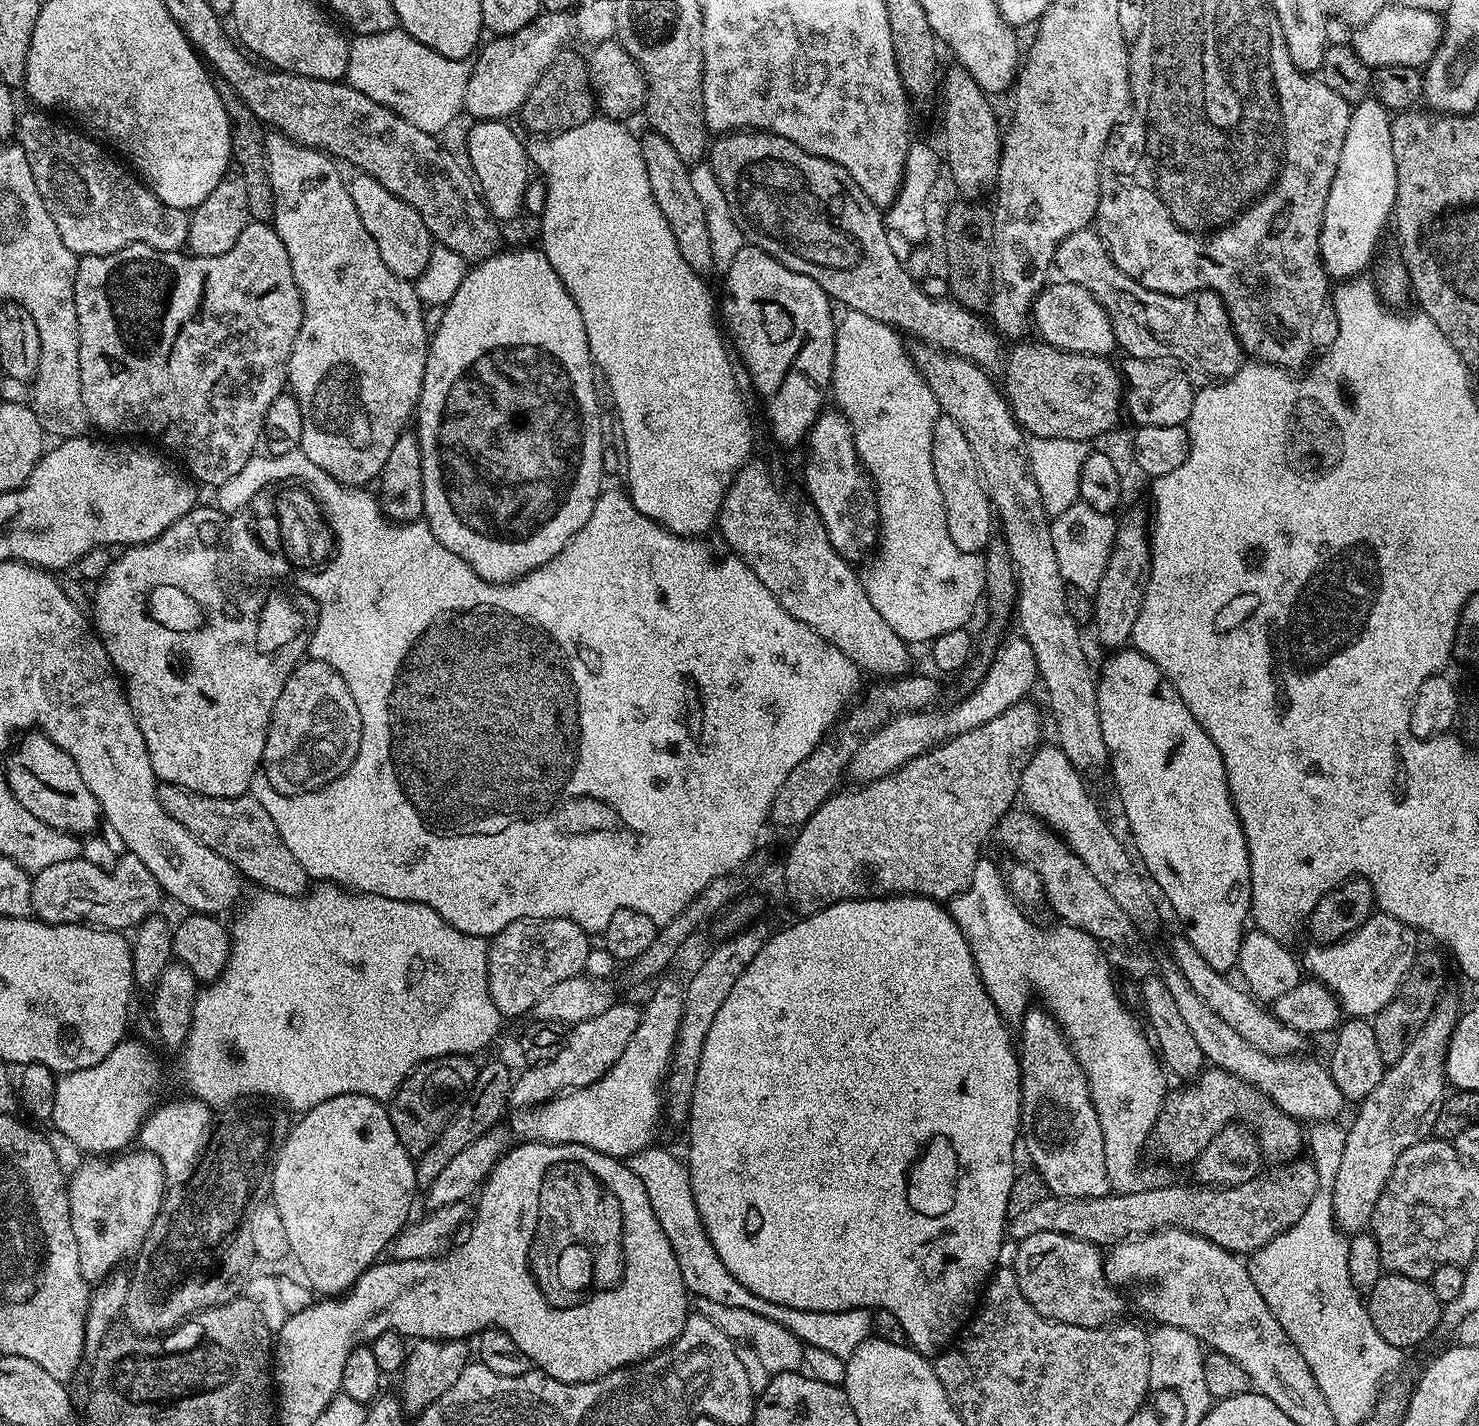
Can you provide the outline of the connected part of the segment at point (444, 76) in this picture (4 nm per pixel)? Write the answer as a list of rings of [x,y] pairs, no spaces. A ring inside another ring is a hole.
[[[403,30],[380,32],[377,36],[361,36],[351,41],[348,50],[348,75],[347,83],[354,90],[362,90],[366,98],[374,98],[382,106],[394,110],[406,122],[414,122],[418,130],[426,130],[433,134],[440,134],[443,128],[452,124],[456,115],[464,112],[464,99],[466,98],[466,86],[470,82],[470,74],[476,65],[476,56],[467,56],[464,60],[446,58],[430,46],[422,46],[422,42],[413,40]]]

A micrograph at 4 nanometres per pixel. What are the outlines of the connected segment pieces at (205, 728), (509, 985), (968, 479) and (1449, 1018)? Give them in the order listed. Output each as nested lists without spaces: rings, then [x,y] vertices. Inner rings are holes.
[[[197,506],[191,508],[182,518],[178,518],[178,522],[171,524],[156,540],[125,547],[121,551],[124,553],[113,559],[112,564],[104,571],[104,575],[95,585],[97,588],[96,592],[94,588],[94,595],[91,597],[90,620],[106,654],[112,659],[112,667],[116,669],[128,693],[128,705],[132,708],[132,713],[136,716],[138,726],[142,730],[142,738],[146,742],[146,750],[150,754],[150,766],[154,766],[157,781],[165,784],[177,784],[183,788],[189,788],[191,792],[200,792],[204,796],[234,798],[245,795],[251,789],[254,774],[261,771],[268,723],[272,717],[274,702],[278,702],[278,694],[282,694],[282,686],[286,686],[286,678],[290,678],[290,674],[295,670],[297,664],[305,659],[308,643],[312,637],[314,616],[311,611],[308,613],[306,609],[299,608],[290,597],[279,596],[276,592],[268,592],[265,596],[248,596],[245,600],[235,600],[234,597],[220,592],[220,580],[216,577],[216,568],[212,565],[207,550],[200,547],[203,544],[216,544],[222,540],[222,525],[225,520],[225,513],[221,512],[219,508]],[[195,572],[196,588],[198,591],[204,592],[200,596],[200,604],[184,589],[191,582]],[[159,588],[164,588],[164,600],[152,600],[152,595]]]
[[[550,918],[549,920],[515,920],[508,924],[497,936],[488,940],[488,985],[490,998],[494,998],[494,1006],[498,1006],[501,1017],[520,1016],[531,1013],[532,1007],[558,982],[566,982],[566,978],[574,978],[585,971],[584,963],[588,960],[589,933],[584,932],[574,922],[566,918]]]
[[[942,414],[934,422],[932,461],[934,478],[938,478],[938,490],[942,490],[946,530],[950,530],[954,546],[963,552],[983,553],[993,539],[994,509],[988,499],[988,490],[980,475],[980,468],[976,465],[974,450],[970,450],[970,442],[966,442],[966,434],[962,434],[962,426],[958,426],[954,418]]]
[[[1441,999],[1426,1018],[1422,1030],[1406,1046],[1402,1058],[1390,1065],[1382,1082],[1359,1105],[1356,1121],[1347,1125],[1346,1150],[1338,1166],[1338,1178],[1334,1178],[1334,1218],[1341,1232],[1355,1234],[1371,1225],[1378,1198],[1398,1158],[1410,1146],[1433,1135],[1446,1099],[1444,1063],[1457,1019],[1455,1002]]]

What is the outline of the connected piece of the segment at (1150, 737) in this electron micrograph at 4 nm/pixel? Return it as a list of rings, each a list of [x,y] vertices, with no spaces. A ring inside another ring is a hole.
[[[1128,646],[1123,650],[1116,650],[1111,653],[1112,656],[1104,664],[1104,669],[1099,669],[1098,683],[1096,693],[1098,694],[1098,718],[1102,722],[1102,738],[1106,742],[1106,750],[1108,751],[1108,764],[1112,768],[1112,780],[1116,783],[1116,792],[1120,795],[1120,804],[1124,807],[1124,816],[1128,819],[1128,828],[1132,831],[1132,840],[1136,843],[1135,855],[1140,855],[1139,863],[1144,863],[1143,871],[1150,877],[1151,883],[1160,887],[1162,895],[1168,899],[1168,904],[1172,907],[1174,915],[1180,919],[1182,927],[1182,935],[1194,946],[1194,950],[1198,950],[1198,954],[1202,954],[1202,958],[1206,958],[1206,962],[1210,962],[1210,966],[1214,966],[1214,970],[1228,974],[1239,965],[1240,962],[1240,945],[1244,943],[1244,933],[1246,925],[1250,920],[1250,909],[1252,906],[1252,867],[1250,866],[1250,858],[1248,857],[1248,843],[1244,837],[1244,828],[1240,824],[1240,815],[1236,813],[1236,807],[1232,804],[1232,795],[1228,789],[1228,779],[1226,778],[1226,766],[1222,762],[1222,754],[1218,750],[1218,746],[1214,746],[1214,742],[1210,742],[1210,734],[1206,734],[1206,730],[1202,730],[1202,726],[1198,726],[1198,722],[1194,722],[1194,714],[1190,714],[1190,710],[1186,710],[1186,702],[1182,702],[1182,698],[1178,694],[1178,690],[1174,690],[1174,686],[1162,674],[1162,670],[1158,670],[1158,666],[1154,666],[1154,662],[1150,662],[1150,658],[1146,658],[1135,648]]]

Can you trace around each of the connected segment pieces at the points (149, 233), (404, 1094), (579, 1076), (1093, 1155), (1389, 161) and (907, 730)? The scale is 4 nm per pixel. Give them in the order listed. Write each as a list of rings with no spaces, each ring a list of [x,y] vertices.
[[[31,111],[19,117],[14,136],[26,154],[26,162],[30,162],[34,186],[46,202],[62,242],[77,257],[110,254],[131,244],[145,244],[163,252],[179,252],[187,245],[189,213],[185,209],[166,206],[91,135],[59,124],[47,111]]]
[[[439,1056],[420,1064],[396,1087],[387,1105],[388,1117],[398,1134],[398,1142],[413,1158],[418,1158],[430,1150],[430,1146],[442,1134],[442,1130],[452,1120],[458,1106],[468,1096],[474,1086],[478,1064],[472,1056]]]
[[[612,1002],[606,1010],[602,1010],[602,1014],[598,1014],[598,1018],[571,1025],[562,1050],[558,1050],[550,1062],[525,1067],[525,1072],[513,1079],[511,1107],[516,1110],[532,1108],[535,1104],[545,1104],[547,1100],[573,1088],[585,1088],[598,1082],[598,1078],[605,1076],[610,1066],[618,1062],[622,1050],[626,1050],[626,1042],[634,1038],[634,1030],[638,1030],[641,1015],[639,1007]]]
[[[1032,1006],[1024,1013],[1024,1019],[1019,1021],[1020,1036],[1018,1032],[1018,1055],[1020,1058],[1020,1136],[1022,1137],[1022,1148],[1028,1151],[1028,1156],[1032,1159],[1031,1167],[1046,1182],[1049,1193],[1053,1196],[1106,1196],[1110,1192],[1110,1177],[1106,1166],[1106,1150],[1104,1149],[1104,1139],[1102,1138],[1102,1122],[1098,1122],[1096,1107],[1092,1101],[1092,1095],[1088,1089],[1088,1079],[1082,1070],[1082,1066],[1076,1060],[1076,1055],[1072,1052],[1068,1039],[1060,1028],[1059,1022],[1048,1013],[1043,1007]]]
[[[1369,96],[1356,104],[1351,112],[1342,155],[1323,214],[1320,258],[1331,279],[1353,279],[1361,275],[1367,265],[1371,265],[1378,240],[1387,222],[1389,225],[1395,209],[1396,196],[1397,168],[1393,154],[1391,115],[1379,100]]]
[[[1016,634],[1013,640],[1005,639],[991,659],[990,667],[981,682],[975,685],[970,696],[966,697],[957,707],[944,708],[941,712],[925,710],[922,712],[901,712],[892,717],[876,732],[864,738],[854,758],[848,764],[846,772],[856,782],[877,780],[897,772],[903,764],[910,762],[923,752],[931,752],[939,744],[947,744],[960,733],[984,726],[986,722],[998,717],[1018,701],[1025,699],[1033,684],[1037,683],[1039,672],[1037,659],[1030,642]]]

